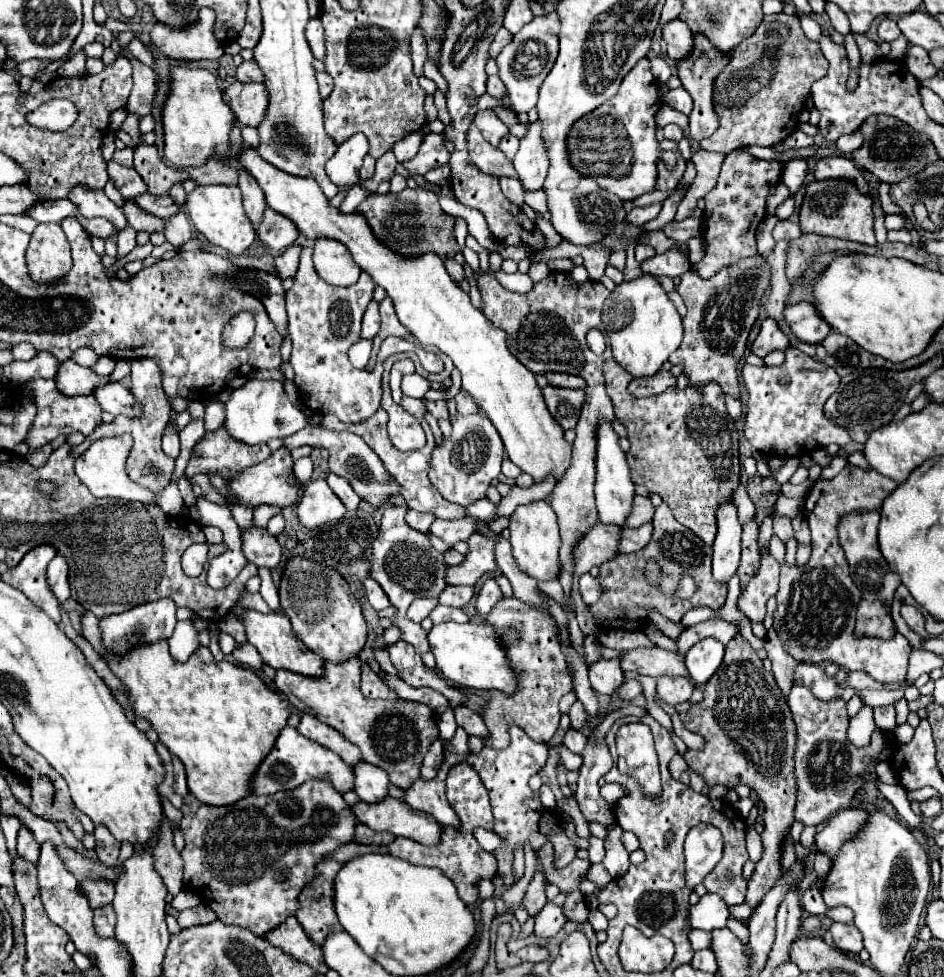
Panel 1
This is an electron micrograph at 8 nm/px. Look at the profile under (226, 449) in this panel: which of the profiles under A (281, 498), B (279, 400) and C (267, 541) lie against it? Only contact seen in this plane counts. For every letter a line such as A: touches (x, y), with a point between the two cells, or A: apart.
A: touches (249, 467)
B: touches (240, 440)
C: apart

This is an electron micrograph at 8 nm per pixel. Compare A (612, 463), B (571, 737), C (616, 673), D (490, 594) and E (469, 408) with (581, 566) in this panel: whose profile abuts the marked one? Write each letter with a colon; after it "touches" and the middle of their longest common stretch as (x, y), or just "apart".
A: touches (609, 523)
B: apart
C: apart
D: apart
E: apart

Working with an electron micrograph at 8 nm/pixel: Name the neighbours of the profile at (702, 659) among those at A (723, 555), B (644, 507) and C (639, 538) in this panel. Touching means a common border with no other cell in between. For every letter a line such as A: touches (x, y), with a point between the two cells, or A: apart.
A: apart
B: apart
C: apart

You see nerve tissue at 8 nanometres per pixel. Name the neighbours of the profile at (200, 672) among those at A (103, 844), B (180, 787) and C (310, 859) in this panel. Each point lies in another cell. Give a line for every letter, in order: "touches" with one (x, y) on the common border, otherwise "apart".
A: apart
B: touches (184, 771)
C: touches (214, 804)

